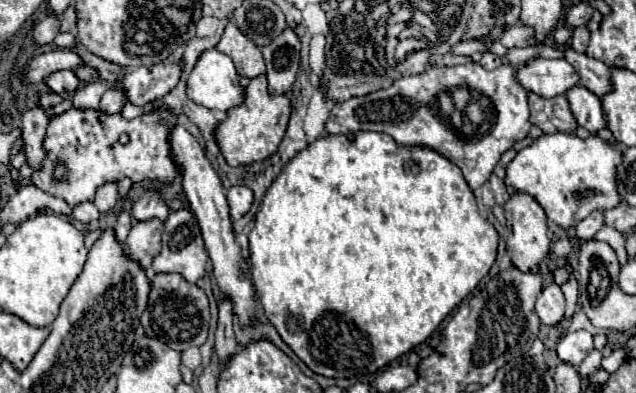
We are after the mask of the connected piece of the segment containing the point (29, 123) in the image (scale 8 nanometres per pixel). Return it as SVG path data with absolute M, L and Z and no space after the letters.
M30 108L22 114L22 152L26 154L26 164L32 170L40 170L44 166L46 160L46 148L44 148L44 140L46 140L46 126L48 126L48 116L44 114L44 110L38 108Z

